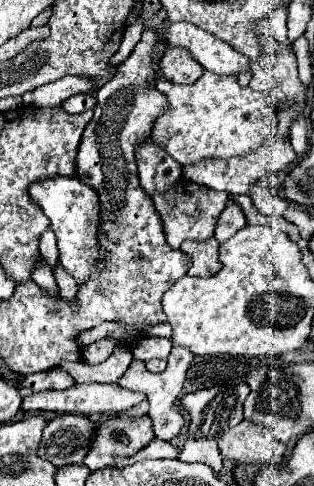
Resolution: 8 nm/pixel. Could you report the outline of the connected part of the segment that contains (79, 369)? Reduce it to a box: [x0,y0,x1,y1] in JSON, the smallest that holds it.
[59,346,132,382]

